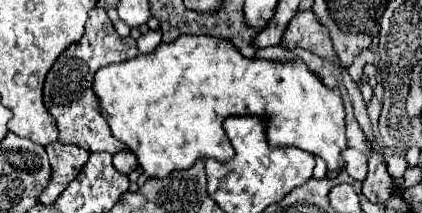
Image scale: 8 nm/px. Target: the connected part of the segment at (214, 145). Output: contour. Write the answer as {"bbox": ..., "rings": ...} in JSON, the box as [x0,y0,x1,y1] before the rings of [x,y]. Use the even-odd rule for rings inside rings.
{"bbox":[92,35,346,177],"rings":[[[180,35],[176,41],[172,43],[162,43],[158,45],[152,53],[148,55],[138,55],[130,61],[122,61],[118,65],[110,65],[110,67],[102,67],[96,75],[94,75],[94,85],[92,85],[94,93],[100,97],[100,105],[102,105],[102,115],[108,121],[112,133],[116,139],[120,139],[122,143],[126,143],[132,153],[138,157],[140,167],[144,169],[144,173],[148,177],[166,177],[170,175],[174,169],[188,169],[190,165],[194,165],[196,159],[216,159],[220,163],[230,161],[235,155],[230,139],[226,137],[226,131],[222,129],[224,119],[228,117],[242,117],[242,115],[254,115],[260,117],[262,121],[266,121],[266,139],[270,145],[274,147],[286,147],[286,145],[294,145],[298,149],[304,149],[312,155],[320,155],[328,169],[342,169],[342,155],[340,151],[346,149],[346,135],[344,135],[344,105],[342,105],[342,97],[338,89],[330,89],[326,87],[320,77],[316,73],[312,73],[306,63],[302,59],[294,59],[294,61],[286,61],[286,63],[278,63],[278,61],[266,61],[266,59],[246,59],[234,45],[228,43],[228,39],[218,39],[218,37],[210,37],[210,35]]]}

